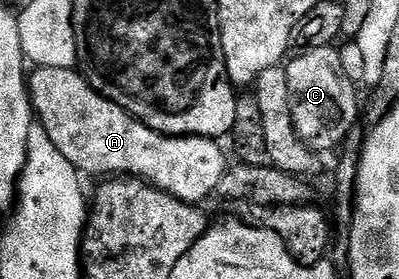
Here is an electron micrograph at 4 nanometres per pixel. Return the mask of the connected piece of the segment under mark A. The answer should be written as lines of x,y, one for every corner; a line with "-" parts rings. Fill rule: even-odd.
35,67
28,76
30,105
34,107
37,123
52,138
56,150
72,162
79,173
98,178
137,178
145,180
169,196
175,196
186,204
201,205
217,193
220,178
224,178
228,159
222,153
217,139
209,136
167,136
165,132
153,132
147,124
142,124
134,116
128,115
120,106
104,98
90,85
81,71
74,68

